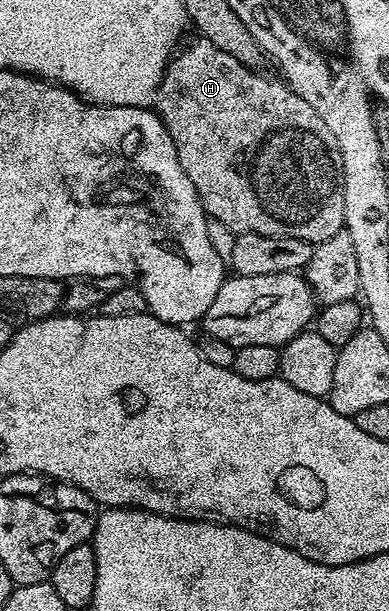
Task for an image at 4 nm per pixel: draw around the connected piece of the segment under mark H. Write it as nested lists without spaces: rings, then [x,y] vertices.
[[[205,40],[197,41],[189,50],[181,49],[168,63],[160,81],[160,87],[156,90],[154,109],[160,115],[166,132],[170,132],[170,140],[174,140],[174,152],[178,152],[178,164],[182,164],[182,172],[190,176],[190,184],[194,184],[200,203],[204,205],[204,213],[214,220],[222,220],[222,224],[226,224],[226,228],[233,230],[236,235],[261,234],[275,238],[297,238],[313,244],[322,243],[330,236],[334,236],[334,232],[342,229],[344,221],[344,191],[340,188],[336,188],[336,191],[324,190],[322,147],[316,146],[313,150],[308,146],[302,147],[301,150],[296,147],[296,106],[298,107],[296,93],[279,77],[267,78],[259,69],[252,69],[240,63],[234,56],[225,54],[214,44]]]

